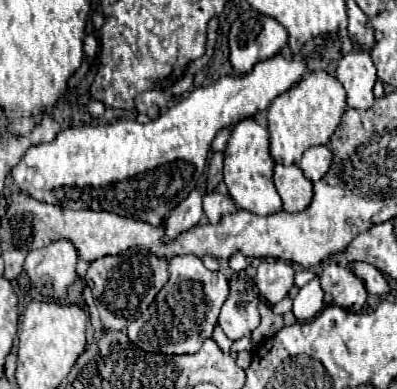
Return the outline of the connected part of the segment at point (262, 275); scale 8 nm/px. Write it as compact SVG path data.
M263 260L257 266L255 284L257 284L261 296L265 296L269 304L277 304L279 300L283 300L289 294L291 286L293 286L293 276L295 276L295 270L287 262Z

